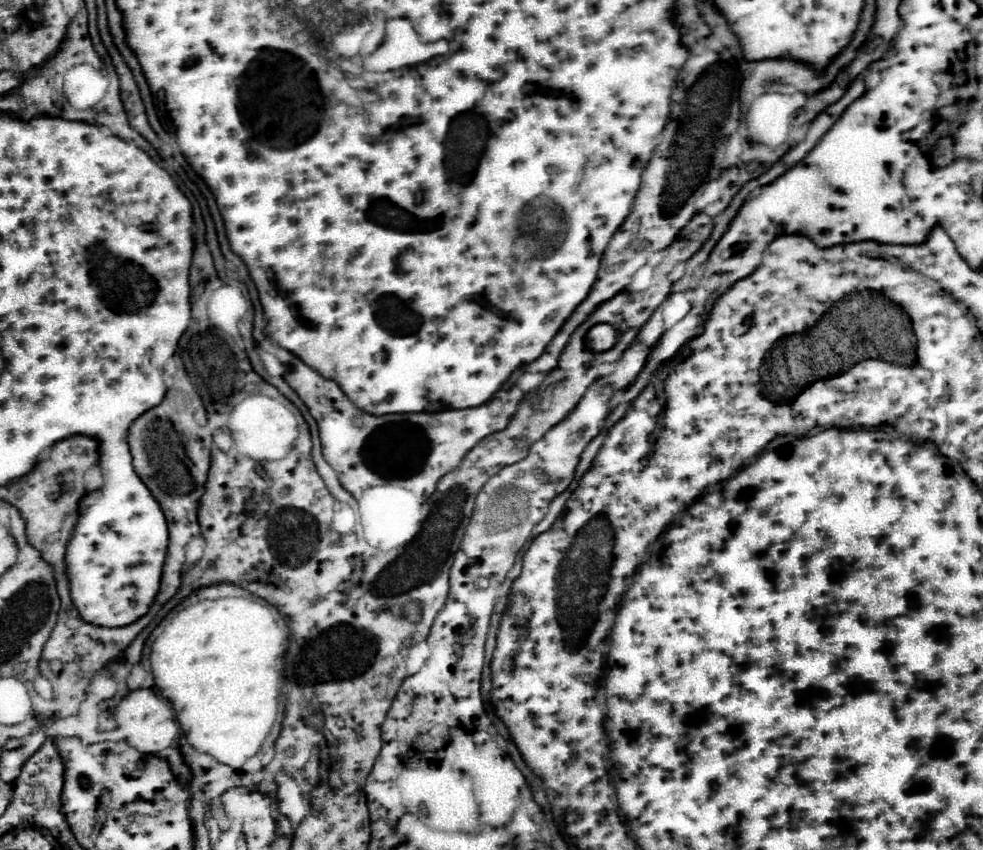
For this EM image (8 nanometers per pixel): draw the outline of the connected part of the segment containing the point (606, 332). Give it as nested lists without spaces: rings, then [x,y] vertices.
[[[599,323],[599,325],[593,325],[587,335],[585,335],[585,347],[589,351],[605,351],[605,349],[611,349],[613,343],[611,341],[617,341],[617,331],[613,325],[607,325],[607,323]]]

